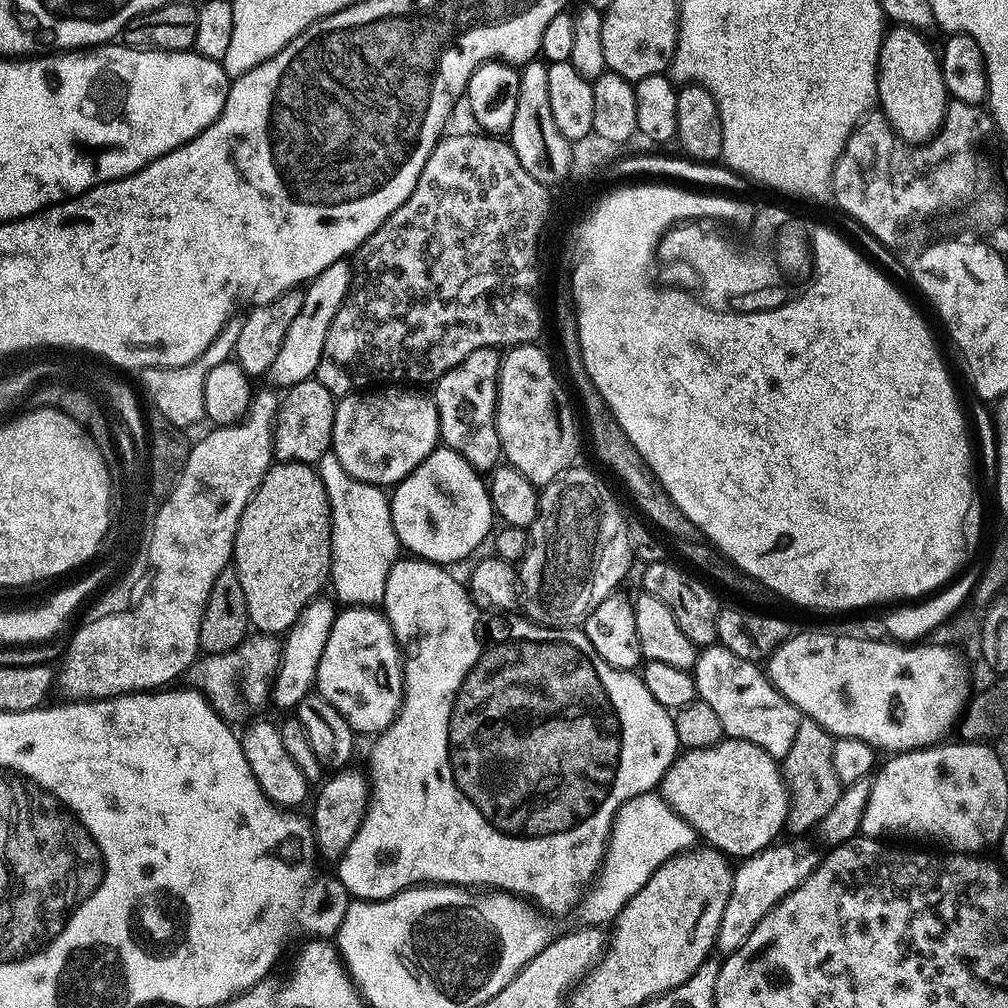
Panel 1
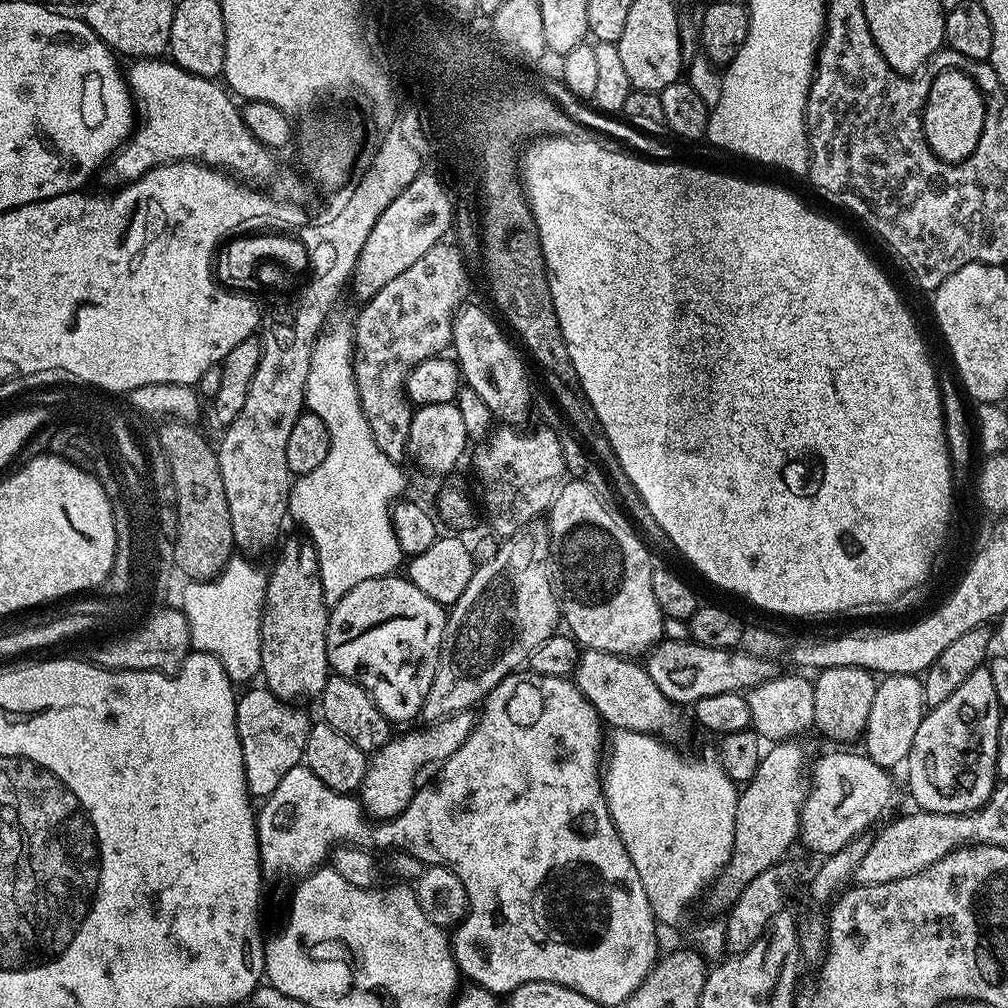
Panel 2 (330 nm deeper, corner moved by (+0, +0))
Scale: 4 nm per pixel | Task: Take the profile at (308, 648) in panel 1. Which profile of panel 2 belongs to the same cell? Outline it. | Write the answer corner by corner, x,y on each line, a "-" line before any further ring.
267,687
252,688
236,702
236,729
244,759
244,781
253,797
267,798
290,769
301,763
304,739
308,737
310,719
291,703
279,700

